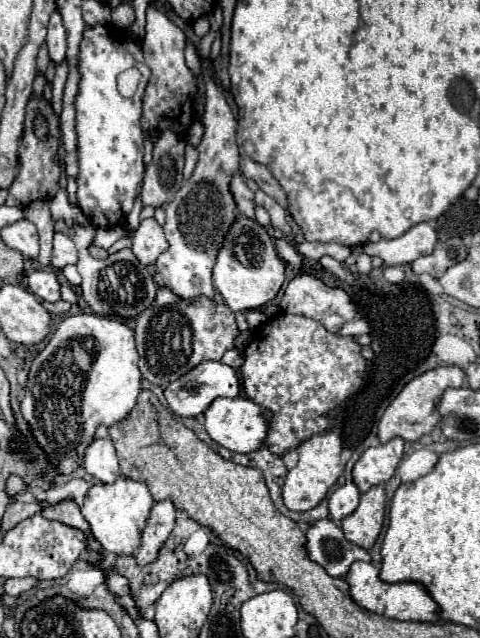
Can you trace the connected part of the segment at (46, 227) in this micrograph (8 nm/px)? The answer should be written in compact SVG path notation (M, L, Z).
M32 203L24 209L24 217L32 221L40 233L40 265L50 267L52 255L52 235L54 235L54 221L50 217L50 207L46 203Z

